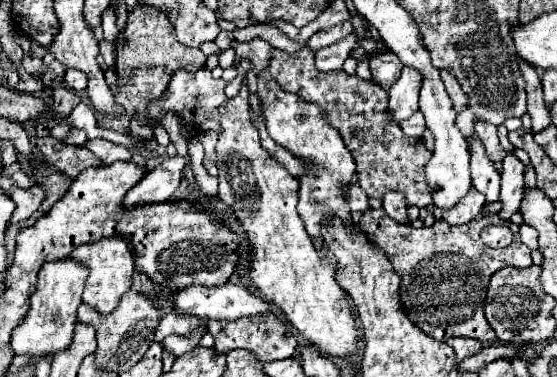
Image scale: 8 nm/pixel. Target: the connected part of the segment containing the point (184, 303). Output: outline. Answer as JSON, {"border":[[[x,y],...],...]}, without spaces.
{"border":[[[225,283],[219,287],[205,287],[205,285],[191,285],[187,289],[181,289],[175,293],[175,311],[179,313],[191,313],[195,317],[209,317],[209,319],[239,319],[239,317],[251,317],[251,315],[263,315],[271,311],[271,305],[255,295],[253,291],[245,289],[243,285]]]}

